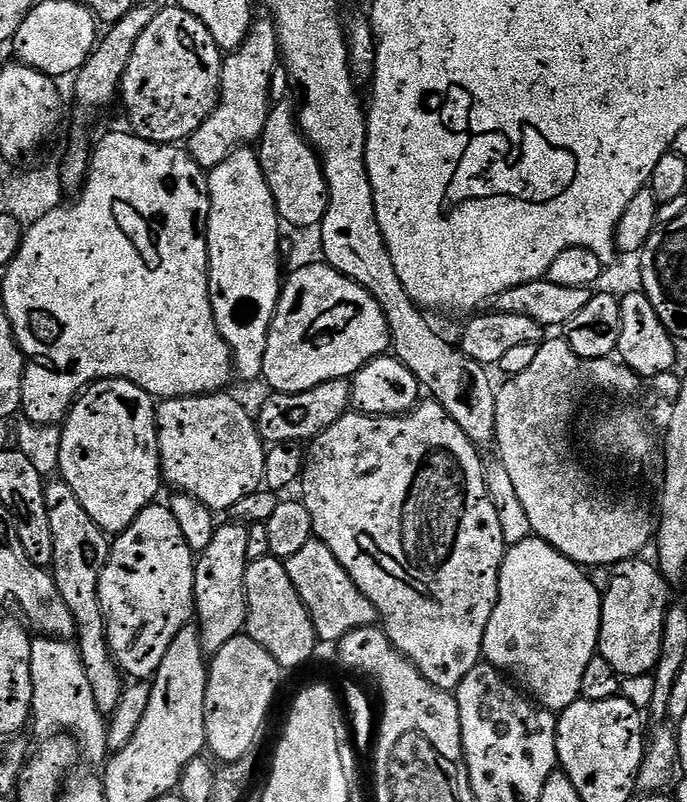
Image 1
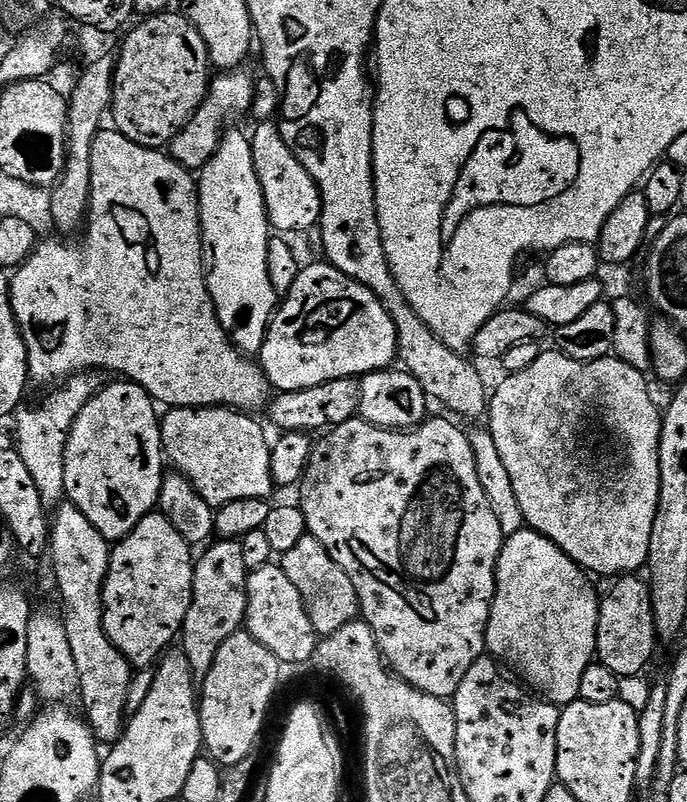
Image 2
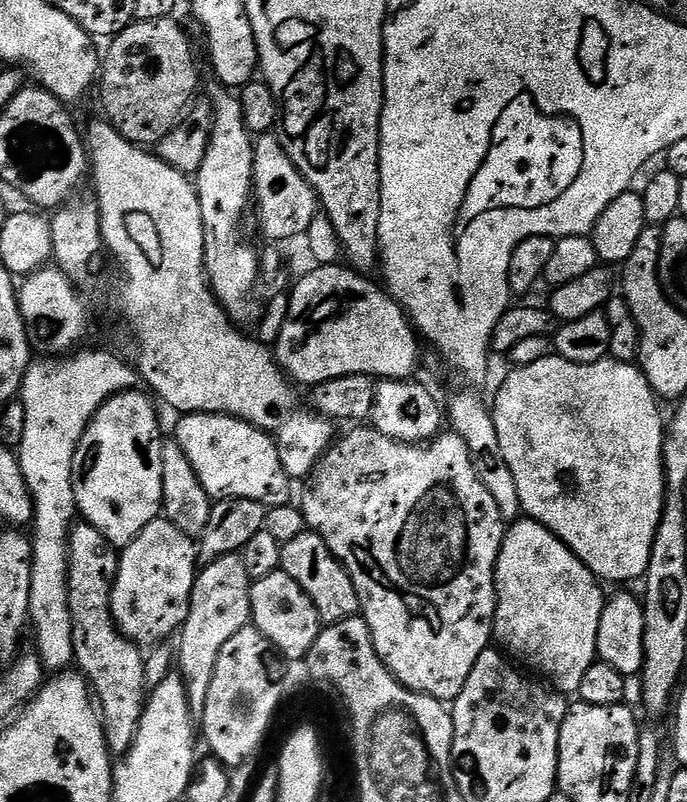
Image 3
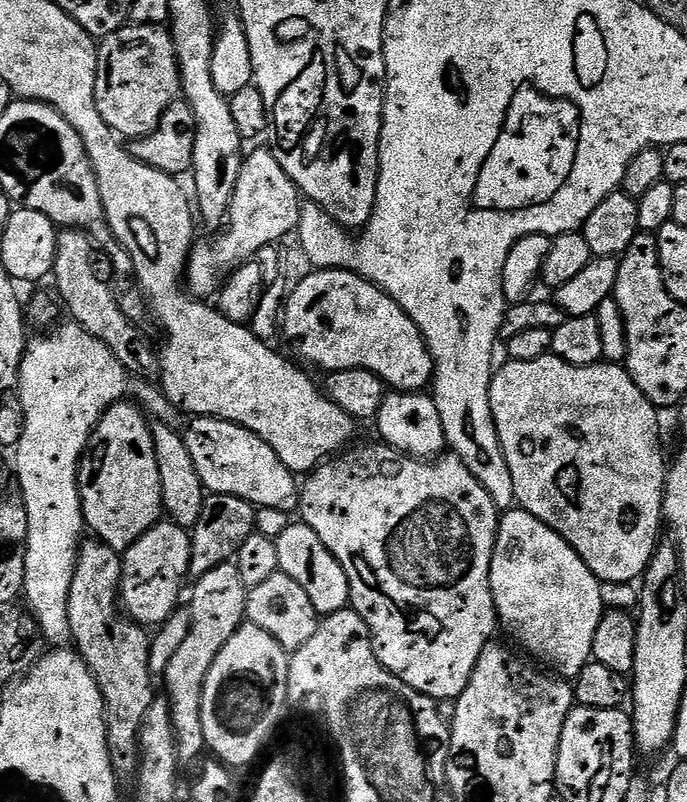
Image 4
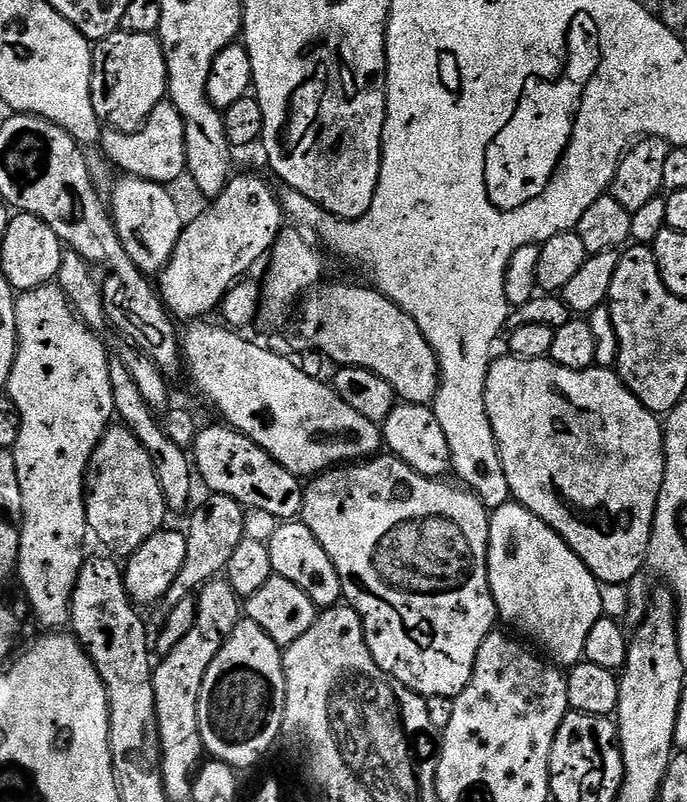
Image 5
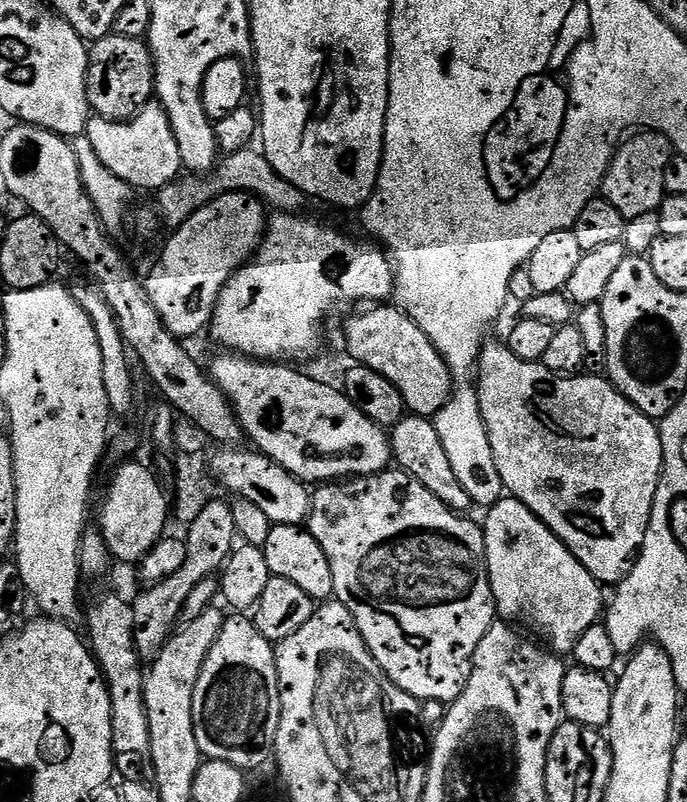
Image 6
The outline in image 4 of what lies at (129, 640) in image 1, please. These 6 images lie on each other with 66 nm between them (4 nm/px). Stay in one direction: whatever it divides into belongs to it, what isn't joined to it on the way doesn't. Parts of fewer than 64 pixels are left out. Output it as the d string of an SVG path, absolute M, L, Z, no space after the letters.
M171 522L155 524L138 542L122 553L122 578L119 601L123 611L141 626L159 626L171 618L181 603L180 591L184 580L189 579L188 567L192 553L192 537L189 529L179 528Z

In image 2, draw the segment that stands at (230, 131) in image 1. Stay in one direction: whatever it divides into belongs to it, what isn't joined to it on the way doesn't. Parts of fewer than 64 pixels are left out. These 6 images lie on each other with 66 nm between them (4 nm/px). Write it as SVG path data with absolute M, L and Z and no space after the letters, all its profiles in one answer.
M224 70L220 76L211 81L208 97L198 106L196 113L192 115L192 121L177 134L170 145L170 155L172 159L178 161L182 167L189 172L199 173L201 168L214 158L218 150L220 140L224 137L226 129L229 127L231 116L240 116L251 113L252 99L255 98L256 80L245 70Z

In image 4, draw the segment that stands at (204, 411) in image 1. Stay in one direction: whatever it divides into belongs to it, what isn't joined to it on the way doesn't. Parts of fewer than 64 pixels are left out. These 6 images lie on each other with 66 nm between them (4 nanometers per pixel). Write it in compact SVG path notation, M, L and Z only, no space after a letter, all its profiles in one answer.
M201 416L193 419L183 433L186 450L194 458L194 470L202 478L205 489L212 494L230 494L250 502L257 510L278 510L295 513L300 506L297 477L274 454L274 450L258 434L218 418Z

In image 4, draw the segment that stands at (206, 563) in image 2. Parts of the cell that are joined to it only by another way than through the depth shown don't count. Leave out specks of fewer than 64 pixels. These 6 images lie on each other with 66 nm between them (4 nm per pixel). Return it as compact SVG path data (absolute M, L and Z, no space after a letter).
M235 563L214 566L206 574L195 581L192 588L192 604L190 611L190 634L182 641L182 646L170 658L170 666L166 666L162 683L168 693L168 709L172 715L172 728L176 732L176 755L181 761L196 760L206 745L202 734L202 690L206 682L206 674L210 674L210 666L214 666L214 658L234 638L234 634L245 623L248 611L248 589L244 587Z

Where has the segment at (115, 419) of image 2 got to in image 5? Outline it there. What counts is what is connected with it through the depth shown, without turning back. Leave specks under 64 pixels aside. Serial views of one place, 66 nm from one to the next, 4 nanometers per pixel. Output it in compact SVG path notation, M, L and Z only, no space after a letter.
M109 427L100 439L84 475L84 505L91 535L97 536L109 553L117 552L112 554L120 558L131 556L146 538L165 527L168 503L162 498L154 462L150 462L150 454L142 450L138 438L127 427Z

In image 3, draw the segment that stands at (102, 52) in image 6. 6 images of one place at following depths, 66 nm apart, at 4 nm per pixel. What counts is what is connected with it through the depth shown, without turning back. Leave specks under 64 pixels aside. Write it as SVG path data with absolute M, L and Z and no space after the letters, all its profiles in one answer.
M175 19L158 22L136 20L123 28L117 36L111 37L109 44L112 45L109 46L108 53L105 51L102 56L98 89L100 88L100 100L104 103L103 115L108 123L118 130L118 134L122 134L130 143L137 146L155 146L162 138L166 138L166 134L174 130L174 126L193 103L192 95L200 84L196 52L192 49L187 34L176 23Z

